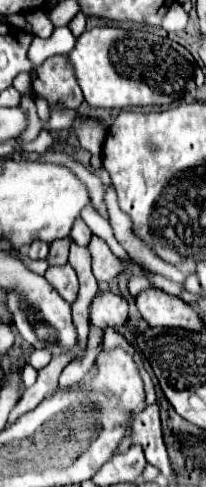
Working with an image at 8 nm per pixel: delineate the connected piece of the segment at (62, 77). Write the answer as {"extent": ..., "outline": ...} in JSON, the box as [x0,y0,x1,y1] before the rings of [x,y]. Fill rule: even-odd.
{"extent":[32,56,84,108],"outline":[[[52,56],[44,60],[32,74],[34,98],[44,98],[50,106],[80,108],[84,96],[76,82],[74,66],[66,56]]]}

